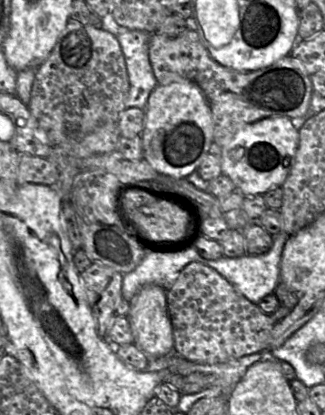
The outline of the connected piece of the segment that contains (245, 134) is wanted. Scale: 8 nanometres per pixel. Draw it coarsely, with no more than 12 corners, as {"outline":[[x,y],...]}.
{"outline":[[287,117],[239,129],[221,171],[243,196],[282,187],[299,131]]}

